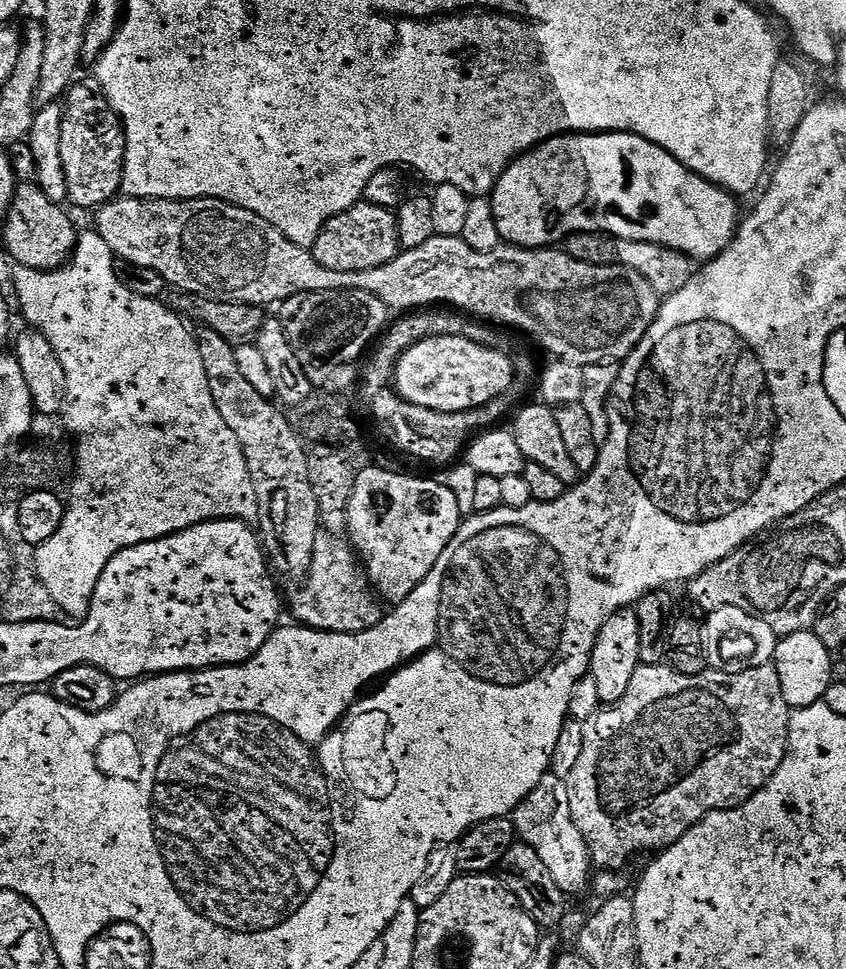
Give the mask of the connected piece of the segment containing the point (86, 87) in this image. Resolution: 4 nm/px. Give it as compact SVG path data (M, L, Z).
M73 83L66 93L62 124L62 162L68 196L80 208L99 209L121 191L124 182L126 138L120 121L103 88L95 83Z

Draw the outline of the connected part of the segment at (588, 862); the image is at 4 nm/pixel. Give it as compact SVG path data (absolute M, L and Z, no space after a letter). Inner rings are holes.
M549 774L542 777L536 789L517 806L514 819L519 839L538 850L550 874L554 874L554 882L563 884L564 891L569 894L587 893L594 876L594 865L588 843L572 810L572 801L569 781L563 776Z

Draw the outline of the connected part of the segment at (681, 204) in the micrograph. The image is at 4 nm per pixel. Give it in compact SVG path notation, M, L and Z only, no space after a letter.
M570 132L563 136L551 136L524 155L517 156L508 165L507 170L498 178L496 187L492 189L490 199L492 216L496 219L501 237L512 246L547 248L567 241L568 237L573 236L575 232L606 232L609 236L621 236L627 240L664 244L668 248L686 253L696 262L707 262L727 250L728 243L736 236L737 227L742 219L742 211L740 212L739 206L736 205L737 197L733 193L721 188L719 184L712 183L706 177L699 176L697 172L687 168L681 160L676 160L662 146L651 144L646 138L635 136L633 132Z

